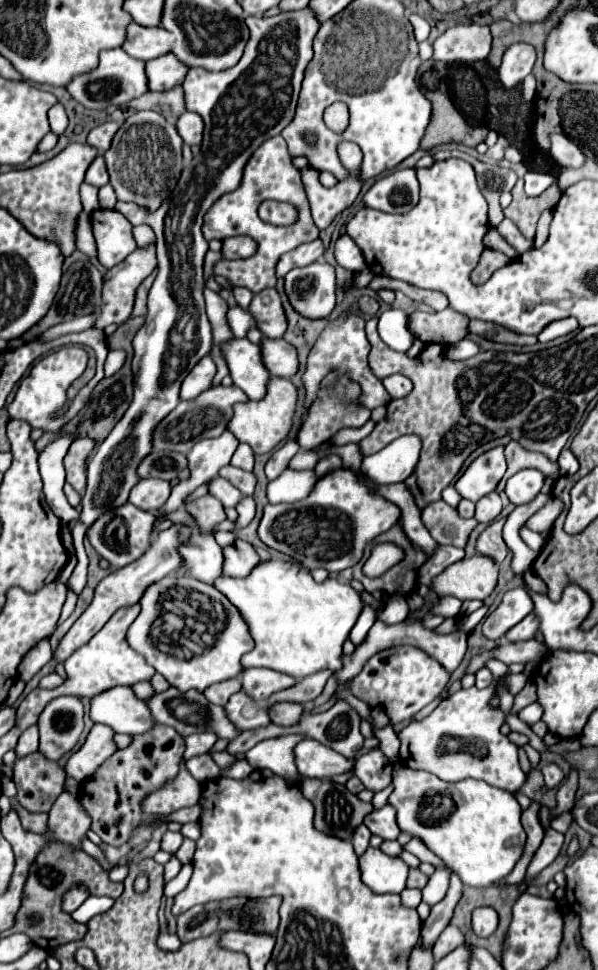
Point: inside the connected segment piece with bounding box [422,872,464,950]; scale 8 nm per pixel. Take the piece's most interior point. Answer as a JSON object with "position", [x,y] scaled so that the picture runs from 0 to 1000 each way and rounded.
{"position":[736,943]}

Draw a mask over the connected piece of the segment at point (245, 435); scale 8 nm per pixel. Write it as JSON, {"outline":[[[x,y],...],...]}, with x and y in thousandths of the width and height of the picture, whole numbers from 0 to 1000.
{"outline":[[[455,388],[448,392],[445,408],[438,412],[431,412],[431,414],[415,412],[415,414],[405,414],[405,416],[391,416],[391,427],[388,427],[385,435],[381,435],[381,443],[401,456],[418,458],[425,468],[445,468],[465,456],[472,456],[472,454],[478,454],[485,449],[492,421],[495,421],[495,400],[492,400],[492,396],[482,390]]]}

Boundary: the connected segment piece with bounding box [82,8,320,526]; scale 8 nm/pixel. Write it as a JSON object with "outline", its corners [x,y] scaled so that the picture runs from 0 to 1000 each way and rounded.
{"outline":[[[515,8],[498,12],[472,12],[452,19],[421,16],[408,21],[418,29],[418,41],[411,45],[408,58],[401,64],[381,72],[371,74],[351,74],[341,70],[318,70],[314,78],[304,89],[311,99],[311,113],[328,115],[341,124],[341,144],[334,151],[331,163],[324,163],[308,175],[294,190],[294,194],[284,198],[284,202],[268,210],[264,216],[251,219],[241,212],[231,212],[224,208],[194,208],[194,216],[204,219],[224,233],[244,231],[261,241],[261,264],[264,264],[264,285],[251,297],[247,303],[247,324],[241,336],[227,342],[221,351],[224,367],[221,367],[221,386],[224,386],[224,410],[217,414],[217,421],[211,423],[207,431],[194,437],[194,441],[181,447],[181,452],[161,462],[161,468],[154,468],[154,474],[147,478],[147,501],[144,509],[137,513],[137,538],[144,542],[157,540],[161,532],[184,528],[187,524],[197,524],[214,515],[214,509],[221,501],[234,495],[227,491],[227,478],[254,464],[254,441],[281,427],[294,416],[301,414],[301,396],[308,388],[355,361],[355,336],[344,328],[341,320],[341,282],[338,282],[338,268],[348,258],[348,249],[338,243],[338,229],[341,221],[351,216],[351,212],[375,200],[391,198],[408,179],[408,171],[418,165],[421,157],[448,142],[468,138],[482,126],[492,120],[502,87],[508,80],[508,72],[515,64],[522,62],[522,41],[525,35],[535,29],[535,23],[515,12]]]}

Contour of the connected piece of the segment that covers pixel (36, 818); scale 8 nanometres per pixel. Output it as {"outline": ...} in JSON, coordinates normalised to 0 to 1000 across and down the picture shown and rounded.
{"outline":[[[30,831],[30,841],[37,845],[40,856],[57,858],[57,860],[80,858],[80,839],[57,839],[57,837],[47,837],[43,833]]]}

